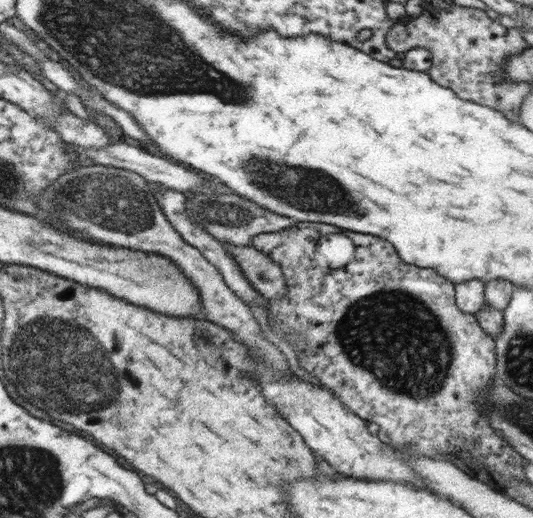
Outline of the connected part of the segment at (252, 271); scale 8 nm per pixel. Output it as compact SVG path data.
M230 242L222 243L226 252L236 260L250 285L268 301L279 300L287 291L281 267L270 257L263 255L253 246L236 247Z

